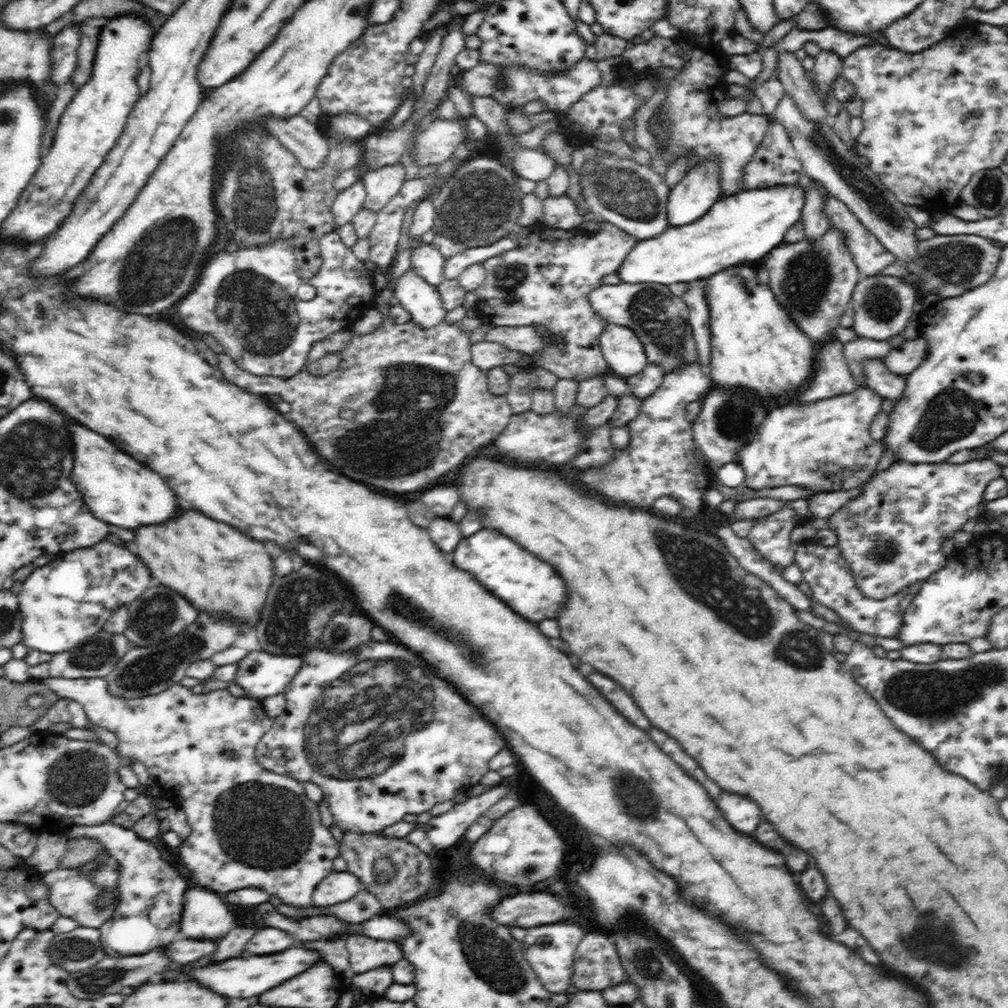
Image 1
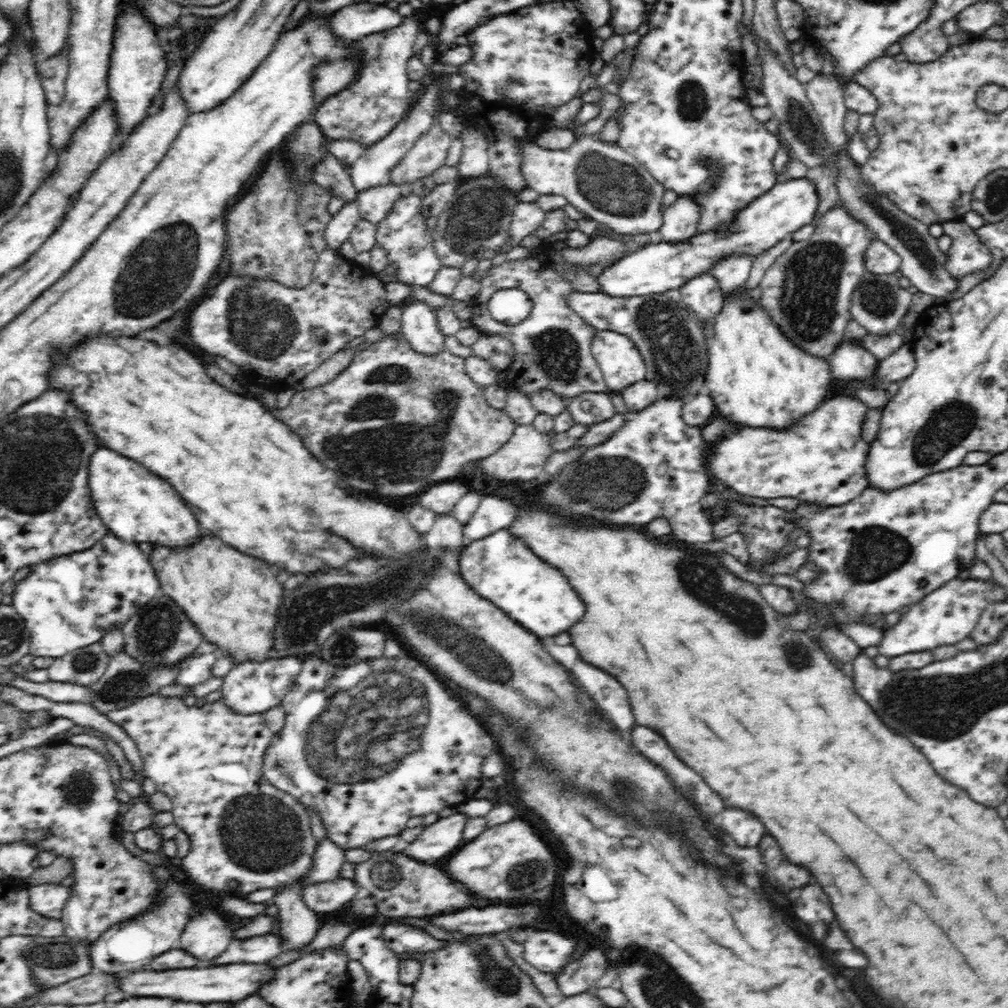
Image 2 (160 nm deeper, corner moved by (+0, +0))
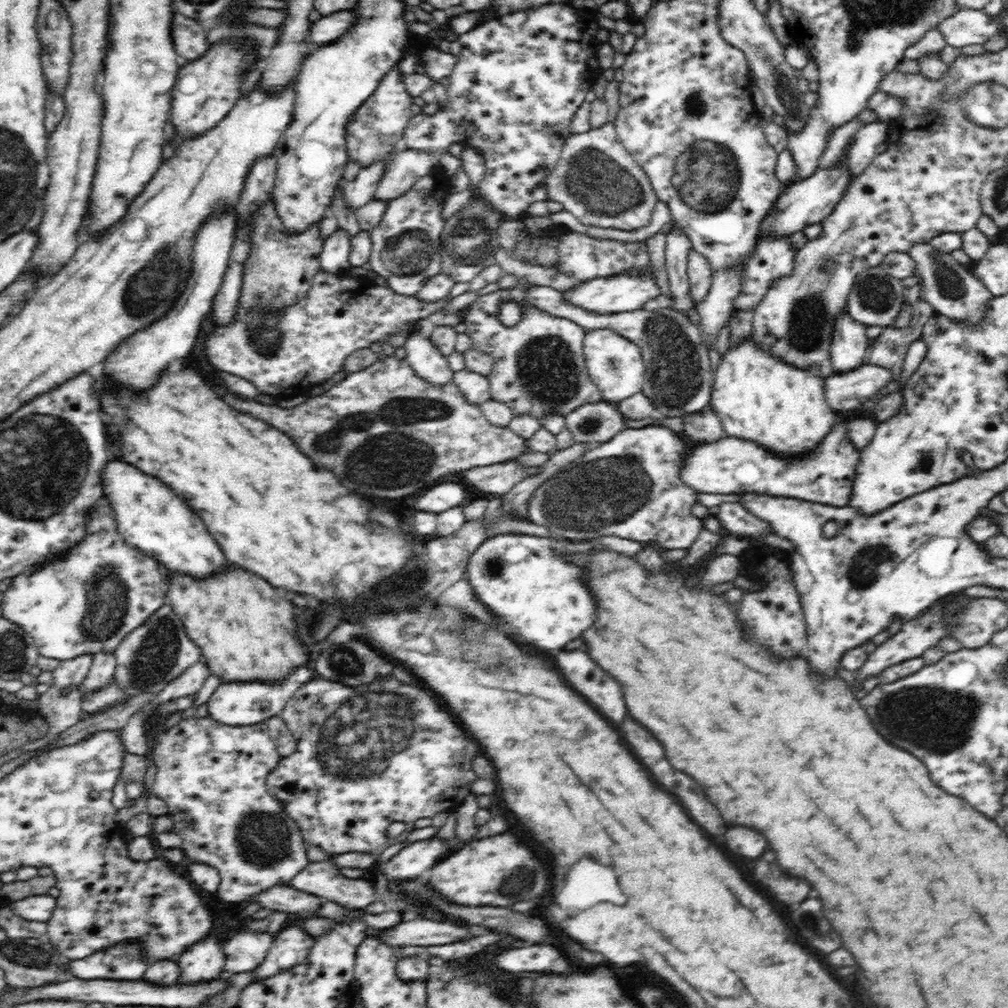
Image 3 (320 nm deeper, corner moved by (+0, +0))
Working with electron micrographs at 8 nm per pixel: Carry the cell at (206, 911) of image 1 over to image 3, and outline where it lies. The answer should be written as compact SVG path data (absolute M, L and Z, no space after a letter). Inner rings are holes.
M214 936L190 946L179 958L180 984L210 982L220 978L224 972L226 956L222 954L222 946Z

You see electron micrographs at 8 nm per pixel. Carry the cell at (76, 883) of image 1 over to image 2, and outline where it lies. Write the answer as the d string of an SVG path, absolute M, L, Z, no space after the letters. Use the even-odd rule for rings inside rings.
M60 883L30 885L28 886L30 908L49 919L60 919L70 891L71 887L64 887Z

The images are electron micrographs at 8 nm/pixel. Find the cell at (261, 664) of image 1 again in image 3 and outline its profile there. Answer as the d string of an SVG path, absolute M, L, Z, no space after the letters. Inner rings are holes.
M298 666L292 670L292 674L288 674L280 682L272 682L272 684L261 682L261 680L221 683L207 700L208 715L216 722L228 726L248 726L264 722L264 720L280 714L292 694L306 682L314 680L314 676L316 676L314 670Z

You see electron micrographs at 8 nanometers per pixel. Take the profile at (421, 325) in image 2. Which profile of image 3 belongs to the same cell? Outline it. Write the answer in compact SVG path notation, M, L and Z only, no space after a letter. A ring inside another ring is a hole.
M413 329L405 342L405 360L413 368L418 378L423 378L435 386L448 384L453 380L453 372L448 366L448 359L433 345L428 338L424 338L419 331Z

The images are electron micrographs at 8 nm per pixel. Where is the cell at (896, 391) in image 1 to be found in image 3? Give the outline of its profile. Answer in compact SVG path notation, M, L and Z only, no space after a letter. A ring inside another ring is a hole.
M847 309L837 314L837 319L833 324L834 332L830 347L832 367L835 372L845 373L853 371L855 368L862 366L868 359L868 350L871 340L866 335L866 327L859 322L856 322L850 316Z

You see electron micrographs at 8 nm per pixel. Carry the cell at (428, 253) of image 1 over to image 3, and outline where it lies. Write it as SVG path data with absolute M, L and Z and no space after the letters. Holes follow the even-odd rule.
M438 168L418 179L406 194L387 201L383 219L370 232L372 248L369 262L371 270L386 279L388 287L396 294L414 297L426 281L441 272L442 259L439 256L439 250L442 248L442 230L446 224L446 219L442 217L442 207L447 196L451 194L450 177L448 174L442 174Z

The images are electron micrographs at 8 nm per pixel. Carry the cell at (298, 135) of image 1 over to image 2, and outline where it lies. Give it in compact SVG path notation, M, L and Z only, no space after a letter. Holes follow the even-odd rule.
M328 152L318 164L314 164L312 171L312 180L328 190L331 196L339 196L343 204L357 200L357 190L351 181L348 168L334 155Z

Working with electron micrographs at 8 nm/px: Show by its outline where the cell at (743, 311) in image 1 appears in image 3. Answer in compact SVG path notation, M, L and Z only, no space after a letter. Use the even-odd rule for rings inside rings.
M753 334L748 337L741 345L738 345L735 349L729 349L725 355L720 358L719 365L714 374L712 390L711 390L711 404L710 408L714 409L714 412L718 415L722 426L726 431L727 436L732 438L739 438L740 440L750 440L755 442L758 446L765 448L768 452L771 452L774 456L781 456L781 458L796 458L796 456L802 456L802 454L808 454L812 452L814 448L817 448L818 444L826 438L826 434L830 432L830 428L838 422L838 414L835 413L827 403L825 397L825 378L820 375L814 375L810 372L809 368L796 368L790 366L785 362L777 359L777 356L764 352L757 342L753 339Z

